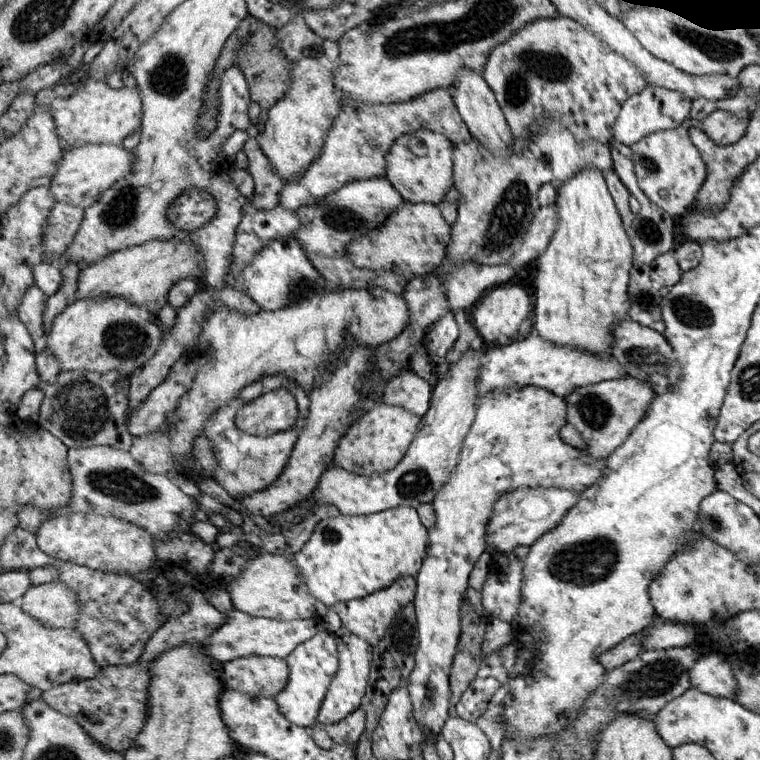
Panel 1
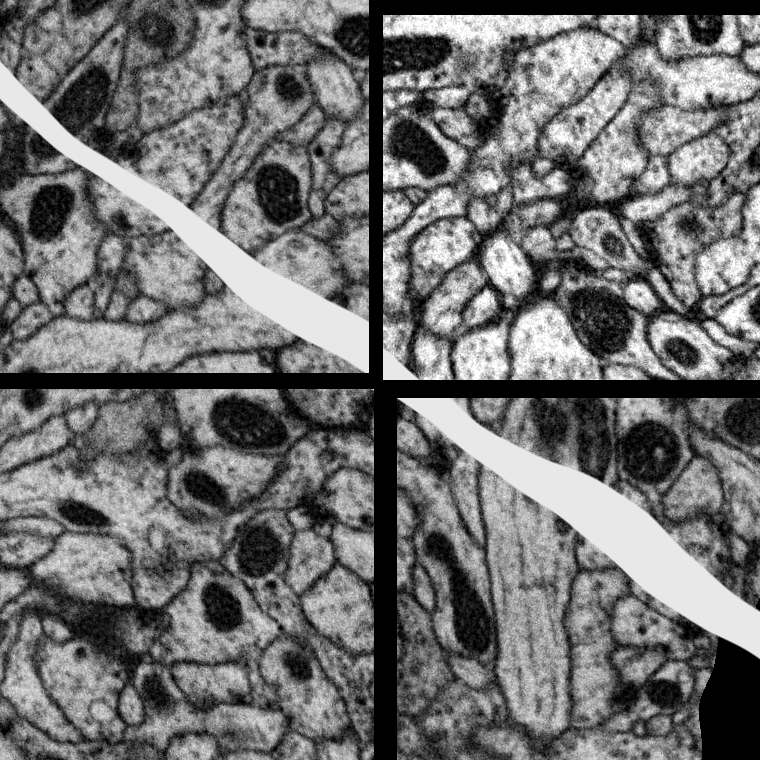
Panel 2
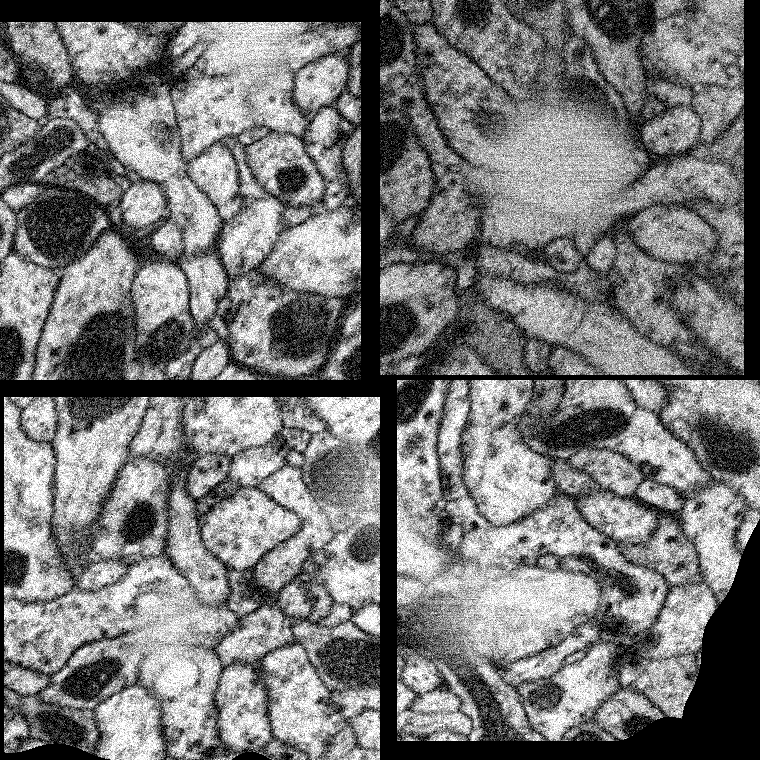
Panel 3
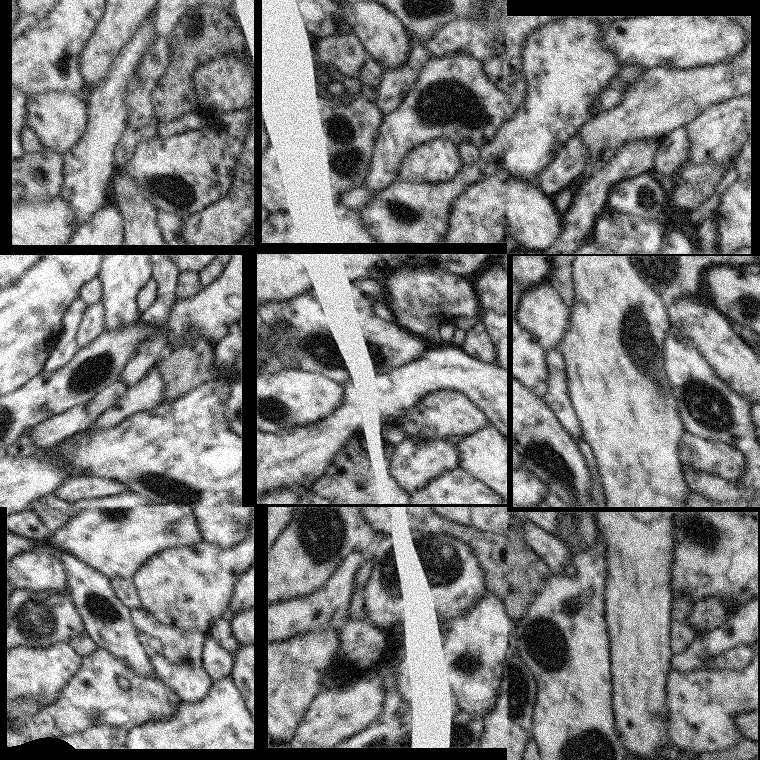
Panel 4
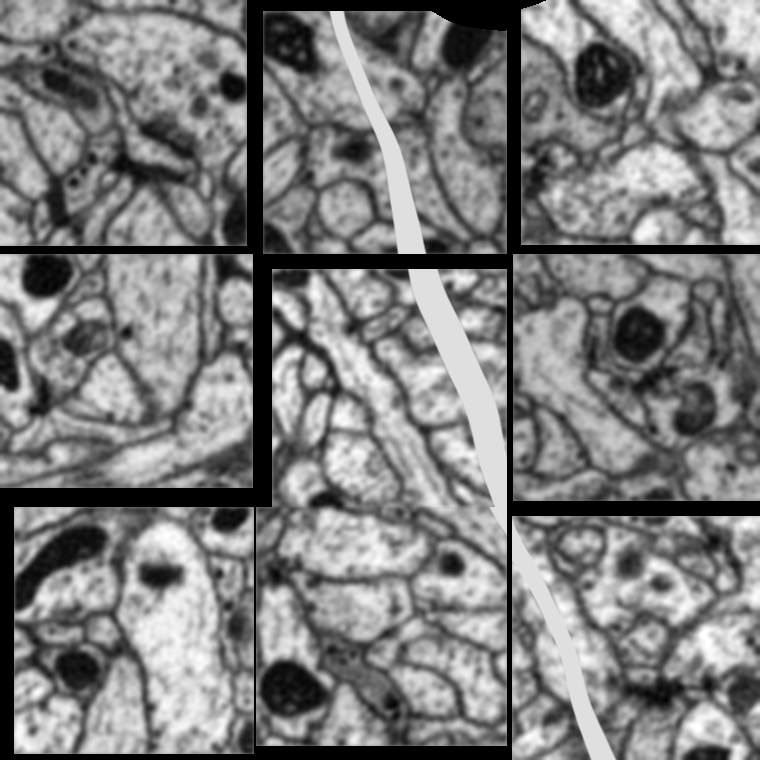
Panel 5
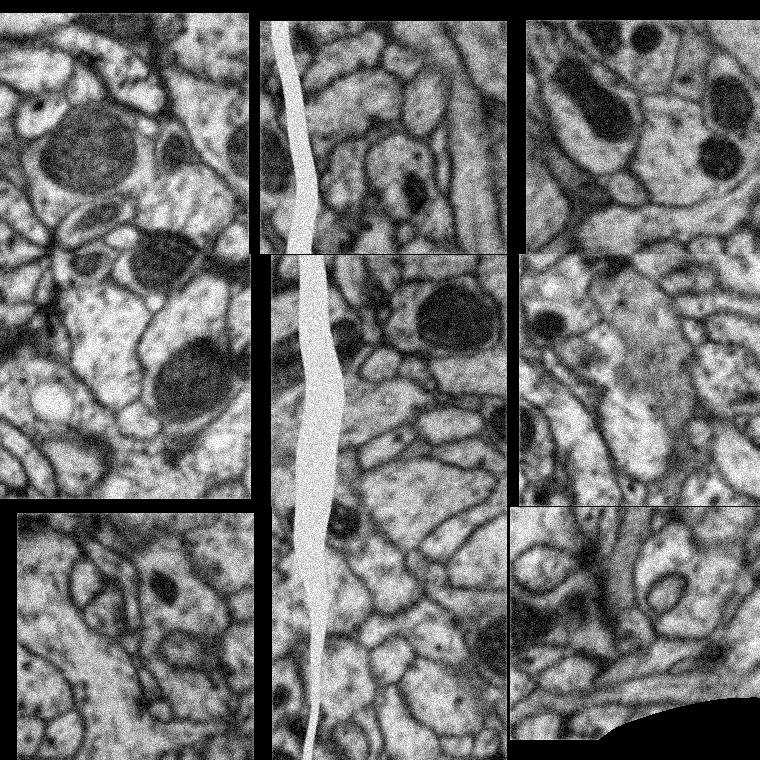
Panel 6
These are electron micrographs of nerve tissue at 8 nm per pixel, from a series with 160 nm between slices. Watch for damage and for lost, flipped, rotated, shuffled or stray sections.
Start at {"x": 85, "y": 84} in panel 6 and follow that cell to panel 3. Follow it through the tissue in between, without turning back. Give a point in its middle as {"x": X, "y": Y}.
{"x": 0, "y": 63}

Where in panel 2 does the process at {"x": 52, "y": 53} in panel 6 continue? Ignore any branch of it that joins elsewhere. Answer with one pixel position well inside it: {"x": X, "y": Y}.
{"x": 697, "y": 162}

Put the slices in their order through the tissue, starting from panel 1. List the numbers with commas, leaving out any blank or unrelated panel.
1, 5, 4, 2, 3, 6

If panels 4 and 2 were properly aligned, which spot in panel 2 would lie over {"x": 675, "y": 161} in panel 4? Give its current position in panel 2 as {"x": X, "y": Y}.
{"x": 638, "y": 201}

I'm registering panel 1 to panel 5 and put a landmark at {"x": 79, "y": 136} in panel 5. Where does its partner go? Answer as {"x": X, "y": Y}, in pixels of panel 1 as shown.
{"x": 661, "y": 169}

